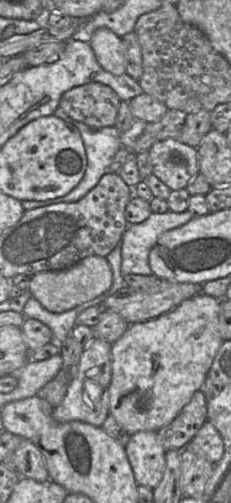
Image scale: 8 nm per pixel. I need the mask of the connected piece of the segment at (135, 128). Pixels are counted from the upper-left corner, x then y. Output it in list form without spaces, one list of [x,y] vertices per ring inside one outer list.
[[[59,107],[55,110],[53,115],[59,117],[66,123],[74,125],[79,130],[81,138],[83,140],[85,151],[86,151],[86,157],[87,157],[86,170],[82,179],[77,184],[77,186],[74,187],[68,194],[64,196],[57,197],[54,199],[48,199],[44,201],[34,201],[34,200],[21,201],[22,206],[25,211],[32,210],[32,209],[39,208],[39,207],[45,207],[48,205],[53,205],[53,204],[58,204],[58,203],[71,203],[71,202],[76,202],[80,200],[92,188],[94,188],[97,185],[101,177],[106,173],[106,168],[110,165],[113,156],[121,148],[121,146],[124,147],[124,146],[131,145],[142,134],[142,132],[145,129],[145,126],[147,125],[146,122],[135,119],[132,127],[125,133],[119,135],[117,129],[114,126],[103,127],[100,129],[92,129],[89,126],[85,125],[84,123],[76,121],[72,119],[71,117],[69,117]]]

